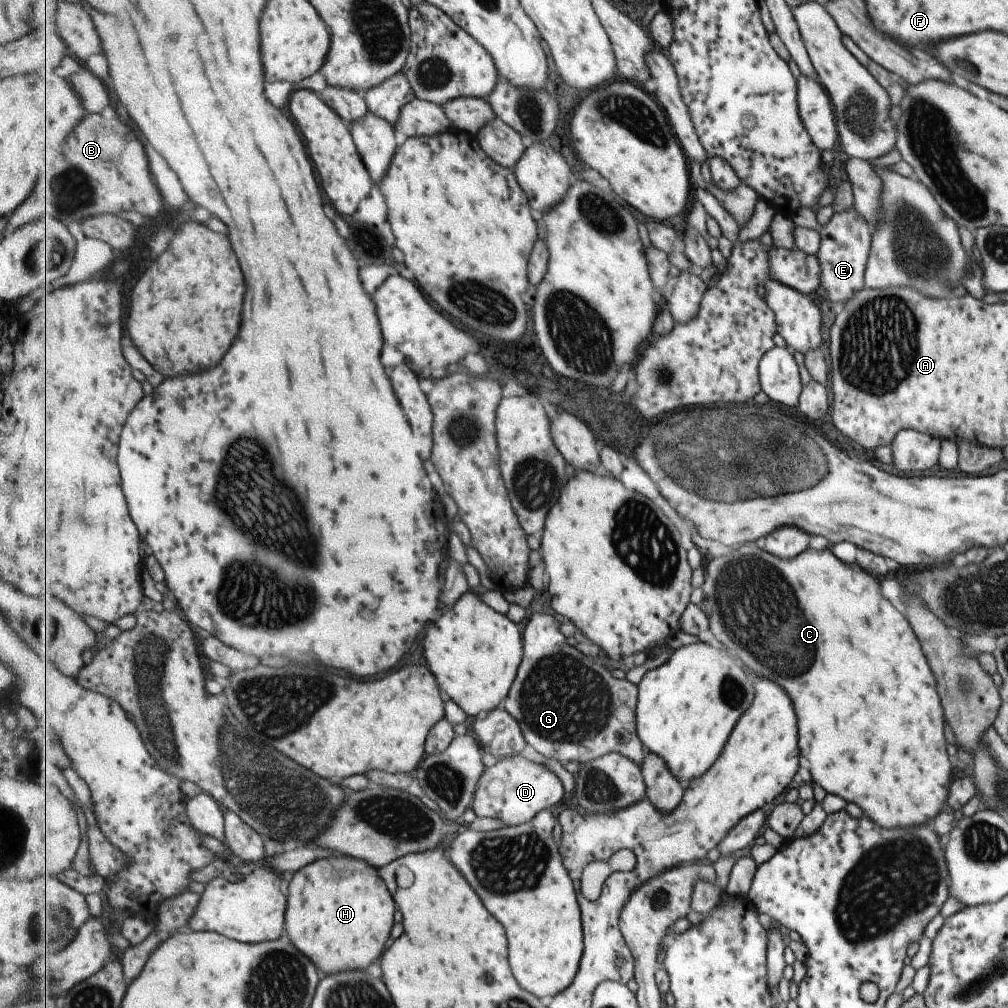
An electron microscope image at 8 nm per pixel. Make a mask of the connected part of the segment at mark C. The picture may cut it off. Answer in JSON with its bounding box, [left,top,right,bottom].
[702,543,951,829]

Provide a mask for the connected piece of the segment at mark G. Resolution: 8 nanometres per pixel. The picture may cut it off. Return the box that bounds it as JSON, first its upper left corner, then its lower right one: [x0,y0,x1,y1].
[503,613,647,768]

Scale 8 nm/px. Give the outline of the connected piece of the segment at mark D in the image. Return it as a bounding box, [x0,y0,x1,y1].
[472,756,563,827]

